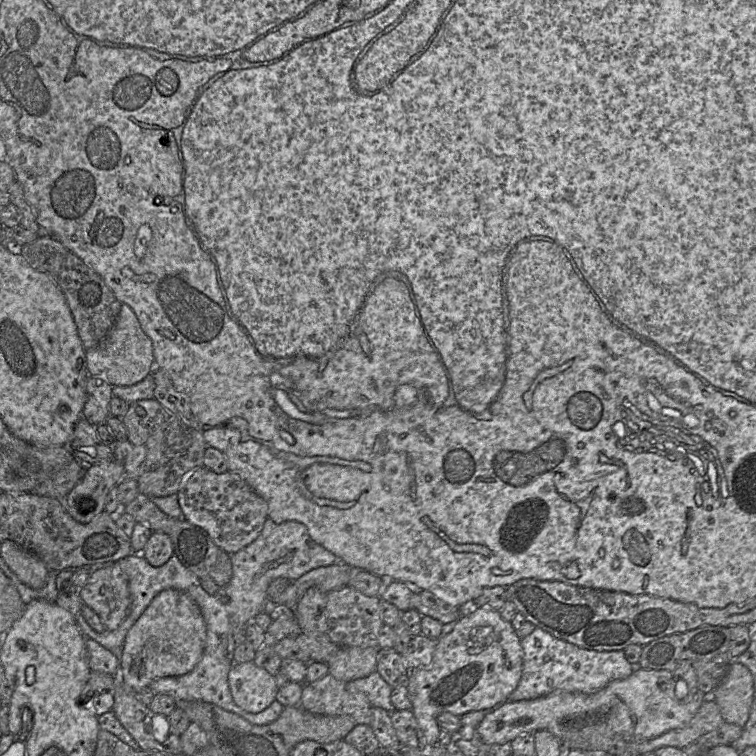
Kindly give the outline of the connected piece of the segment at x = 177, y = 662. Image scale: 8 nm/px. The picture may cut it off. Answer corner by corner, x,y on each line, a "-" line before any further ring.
176,589
161,591
128,631
120,653
119,674
138,694
161,677
182,676
200,661
206,644
206,623
192,597

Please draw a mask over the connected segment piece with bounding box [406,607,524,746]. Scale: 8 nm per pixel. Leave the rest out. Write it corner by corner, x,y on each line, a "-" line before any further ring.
481,607
462,615
455,623
445,624
444,633
438,638
438,644
430,665
412,669
406,682
412,711
428,746
437,744
440,726
437,717
442,712
462,716
468,712
495,709
508,701
510,694
520,682
524,663
524,651
521,639
511,621
504,620
495,609

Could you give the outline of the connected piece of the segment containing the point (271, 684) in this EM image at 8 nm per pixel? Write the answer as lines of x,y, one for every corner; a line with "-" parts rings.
252,662
234,663
228,683
234,702
244,711
260,713
269,707
278,692
275,676

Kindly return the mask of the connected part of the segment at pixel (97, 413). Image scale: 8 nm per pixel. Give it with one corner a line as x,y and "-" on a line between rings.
88,376
86,382
87,399
82,410
82,416
94,426
105,424
111,415
109,404
113,397
113,387
105,380

